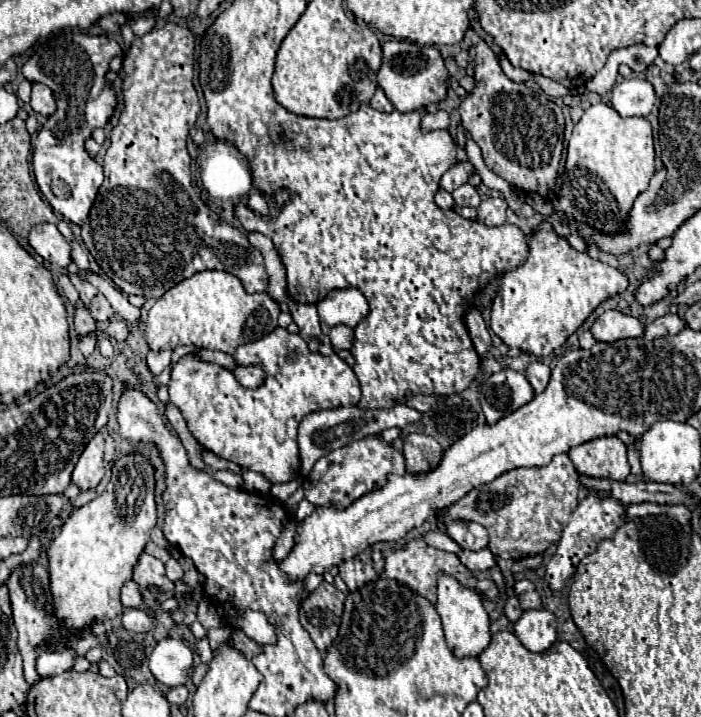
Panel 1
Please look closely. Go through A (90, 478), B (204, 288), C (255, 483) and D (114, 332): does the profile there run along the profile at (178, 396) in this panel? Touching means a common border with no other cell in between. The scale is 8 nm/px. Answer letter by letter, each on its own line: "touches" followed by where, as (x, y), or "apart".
A: apart
B: touches (255, 340)
C: touches (259, 473)
D: apart

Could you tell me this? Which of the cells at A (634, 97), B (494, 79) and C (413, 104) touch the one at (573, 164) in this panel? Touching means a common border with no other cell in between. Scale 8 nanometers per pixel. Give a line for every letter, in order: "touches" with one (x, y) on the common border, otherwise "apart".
A: touches (626, 116)
B: touches (558, 189)
C: apart

